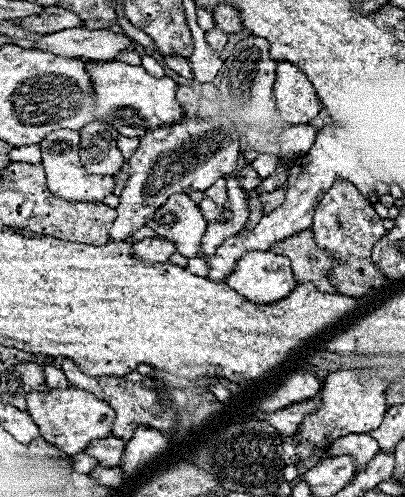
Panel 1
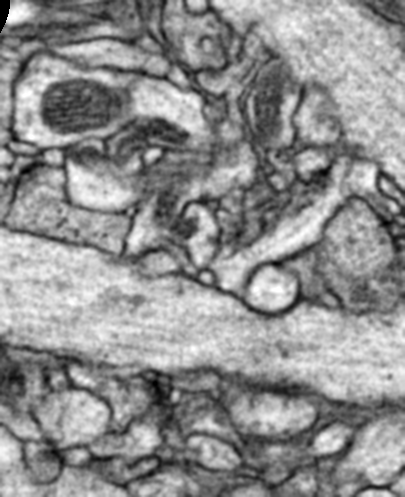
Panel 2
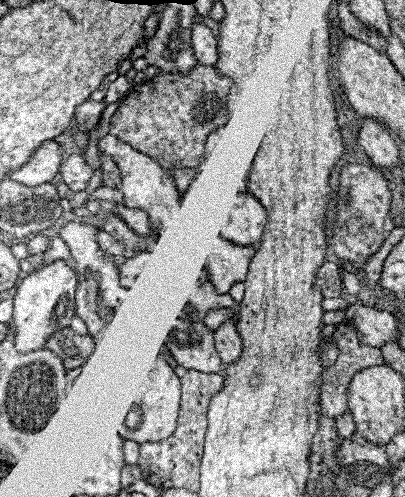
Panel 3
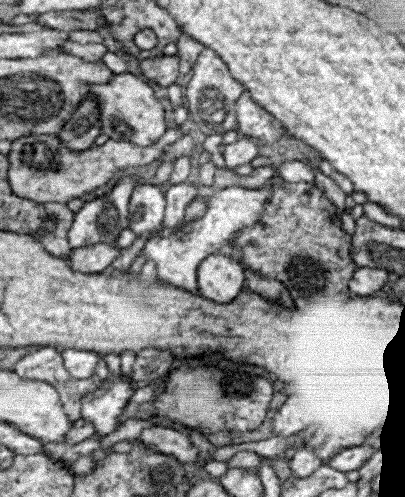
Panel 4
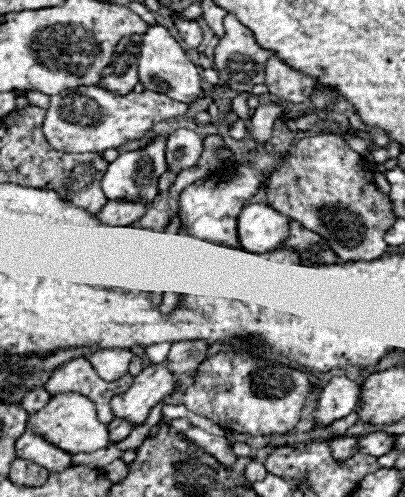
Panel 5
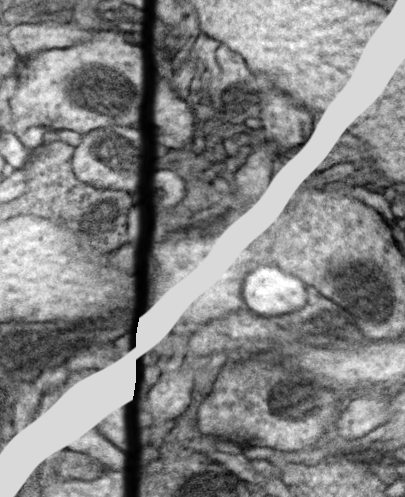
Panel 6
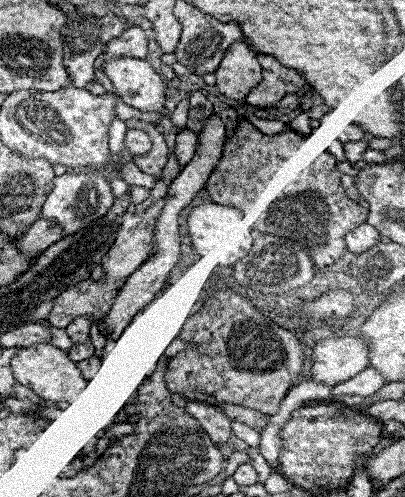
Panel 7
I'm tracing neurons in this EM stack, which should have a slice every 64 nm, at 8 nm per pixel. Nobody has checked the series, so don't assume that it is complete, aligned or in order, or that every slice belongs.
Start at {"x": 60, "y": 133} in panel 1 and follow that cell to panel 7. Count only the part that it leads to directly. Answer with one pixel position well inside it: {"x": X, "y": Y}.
{"x": 70, "y": 128}

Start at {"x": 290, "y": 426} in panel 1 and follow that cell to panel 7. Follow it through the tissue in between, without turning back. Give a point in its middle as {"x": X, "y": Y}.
{"x": 246, "y": 476}

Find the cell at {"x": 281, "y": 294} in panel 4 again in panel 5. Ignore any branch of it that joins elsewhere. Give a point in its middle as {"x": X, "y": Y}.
{"x": 314, "y": 250}

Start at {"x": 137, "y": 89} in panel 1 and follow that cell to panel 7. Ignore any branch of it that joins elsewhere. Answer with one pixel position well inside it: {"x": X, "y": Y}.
{"x": 139, "y": 85}

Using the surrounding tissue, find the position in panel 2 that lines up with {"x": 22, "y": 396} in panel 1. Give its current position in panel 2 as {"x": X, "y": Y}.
{"x": 23, "y": 392}

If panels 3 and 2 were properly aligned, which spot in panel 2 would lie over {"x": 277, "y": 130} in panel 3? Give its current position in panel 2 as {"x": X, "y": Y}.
{"x": 356, "y": 337}

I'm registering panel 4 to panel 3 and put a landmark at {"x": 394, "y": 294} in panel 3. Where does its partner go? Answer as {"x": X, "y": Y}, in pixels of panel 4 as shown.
{"x": 131, "y": 437}

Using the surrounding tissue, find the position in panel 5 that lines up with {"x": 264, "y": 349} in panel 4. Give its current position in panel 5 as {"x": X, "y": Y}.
{"x": 294, "y": 343}

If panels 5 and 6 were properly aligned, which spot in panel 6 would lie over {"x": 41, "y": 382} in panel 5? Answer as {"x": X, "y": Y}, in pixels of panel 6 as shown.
{"x": 61, "y": 353}

